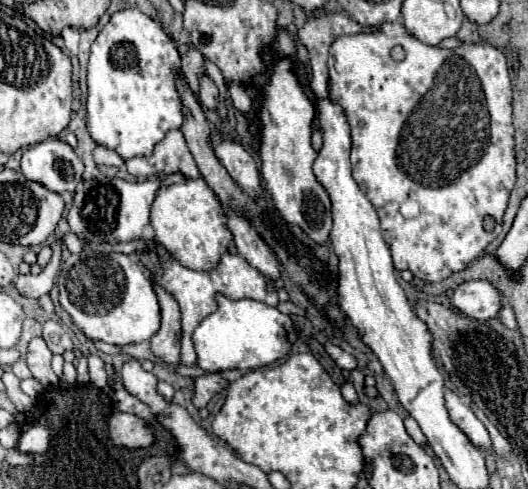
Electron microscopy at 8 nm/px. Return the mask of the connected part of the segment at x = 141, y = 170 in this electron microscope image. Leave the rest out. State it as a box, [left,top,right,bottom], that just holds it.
[125,129,201,179]

